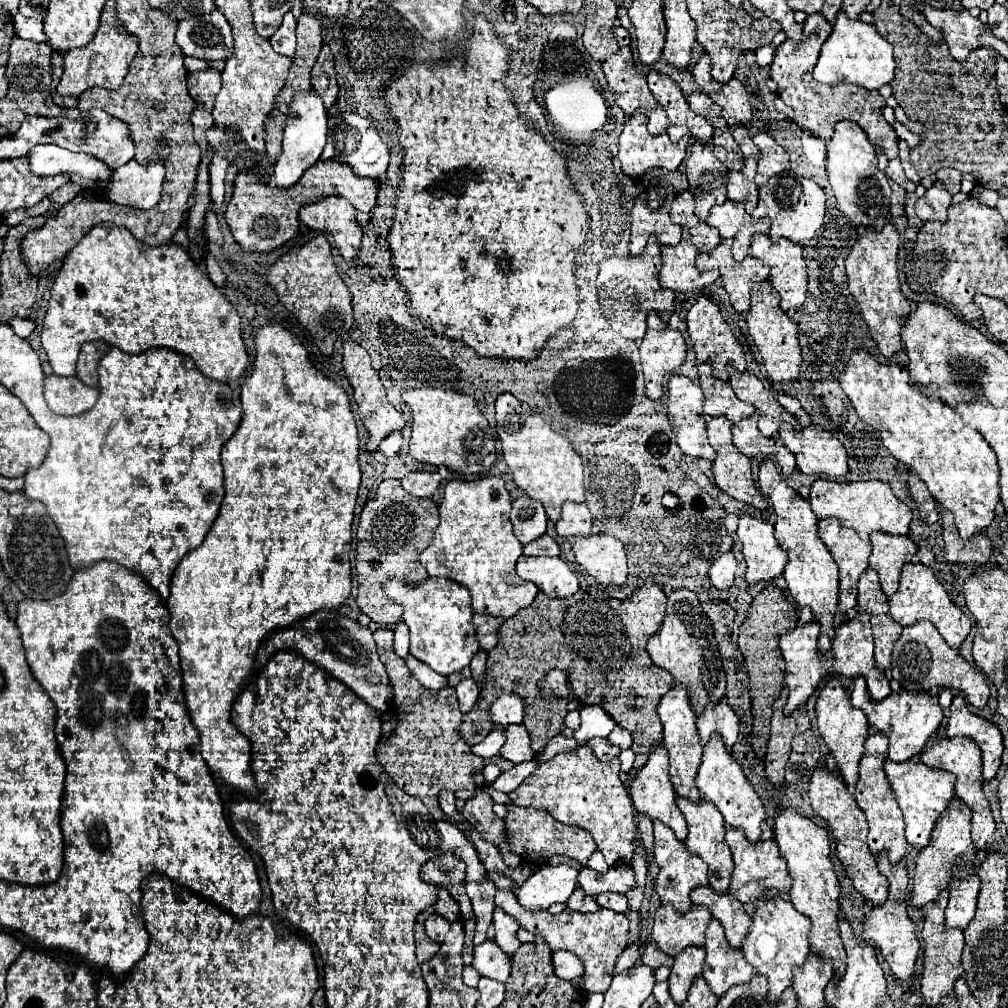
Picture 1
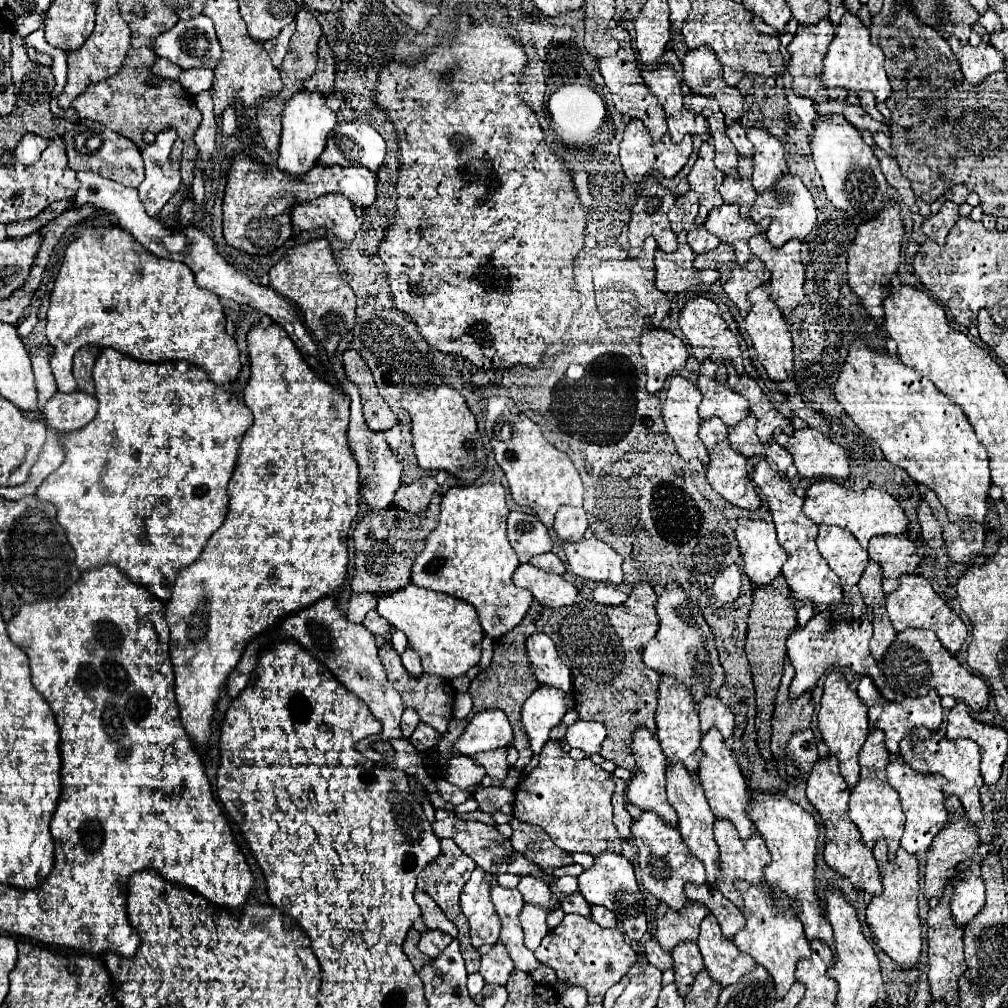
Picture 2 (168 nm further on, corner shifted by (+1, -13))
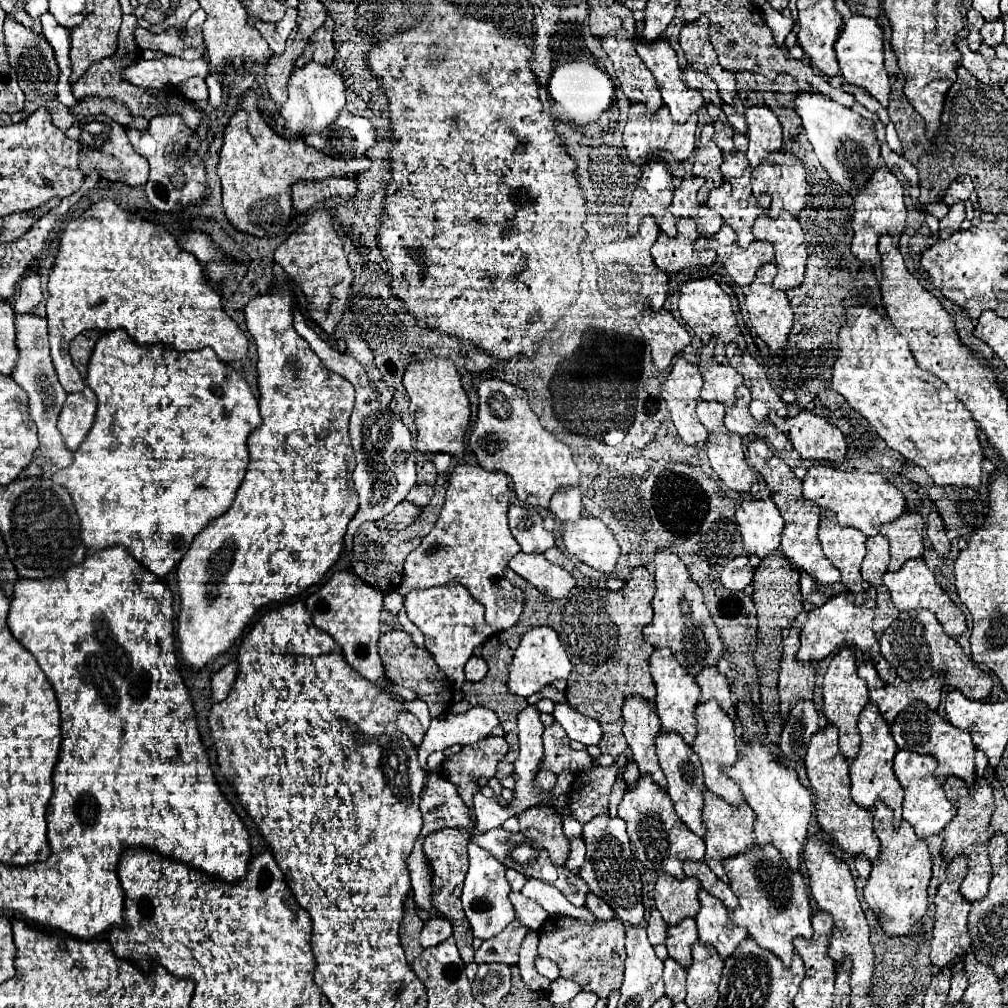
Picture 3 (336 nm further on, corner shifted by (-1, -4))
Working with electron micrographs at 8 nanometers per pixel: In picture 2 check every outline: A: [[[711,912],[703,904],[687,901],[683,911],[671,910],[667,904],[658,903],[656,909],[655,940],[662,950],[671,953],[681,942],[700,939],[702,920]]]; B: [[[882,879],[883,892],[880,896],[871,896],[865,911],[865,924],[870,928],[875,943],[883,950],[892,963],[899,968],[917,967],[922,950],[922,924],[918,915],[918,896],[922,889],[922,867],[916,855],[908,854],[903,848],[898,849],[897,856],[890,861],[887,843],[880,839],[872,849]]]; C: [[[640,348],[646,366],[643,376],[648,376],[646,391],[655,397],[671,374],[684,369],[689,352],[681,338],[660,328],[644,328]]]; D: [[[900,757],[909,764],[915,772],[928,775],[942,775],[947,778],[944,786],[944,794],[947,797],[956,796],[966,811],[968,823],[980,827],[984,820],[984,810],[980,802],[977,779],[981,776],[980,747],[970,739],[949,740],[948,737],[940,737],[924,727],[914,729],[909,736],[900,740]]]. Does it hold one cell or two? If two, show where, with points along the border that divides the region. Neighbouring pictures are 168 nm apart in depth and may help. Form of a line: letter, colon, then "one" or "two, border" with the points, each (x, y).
A: one
B: one
C: one
D: one

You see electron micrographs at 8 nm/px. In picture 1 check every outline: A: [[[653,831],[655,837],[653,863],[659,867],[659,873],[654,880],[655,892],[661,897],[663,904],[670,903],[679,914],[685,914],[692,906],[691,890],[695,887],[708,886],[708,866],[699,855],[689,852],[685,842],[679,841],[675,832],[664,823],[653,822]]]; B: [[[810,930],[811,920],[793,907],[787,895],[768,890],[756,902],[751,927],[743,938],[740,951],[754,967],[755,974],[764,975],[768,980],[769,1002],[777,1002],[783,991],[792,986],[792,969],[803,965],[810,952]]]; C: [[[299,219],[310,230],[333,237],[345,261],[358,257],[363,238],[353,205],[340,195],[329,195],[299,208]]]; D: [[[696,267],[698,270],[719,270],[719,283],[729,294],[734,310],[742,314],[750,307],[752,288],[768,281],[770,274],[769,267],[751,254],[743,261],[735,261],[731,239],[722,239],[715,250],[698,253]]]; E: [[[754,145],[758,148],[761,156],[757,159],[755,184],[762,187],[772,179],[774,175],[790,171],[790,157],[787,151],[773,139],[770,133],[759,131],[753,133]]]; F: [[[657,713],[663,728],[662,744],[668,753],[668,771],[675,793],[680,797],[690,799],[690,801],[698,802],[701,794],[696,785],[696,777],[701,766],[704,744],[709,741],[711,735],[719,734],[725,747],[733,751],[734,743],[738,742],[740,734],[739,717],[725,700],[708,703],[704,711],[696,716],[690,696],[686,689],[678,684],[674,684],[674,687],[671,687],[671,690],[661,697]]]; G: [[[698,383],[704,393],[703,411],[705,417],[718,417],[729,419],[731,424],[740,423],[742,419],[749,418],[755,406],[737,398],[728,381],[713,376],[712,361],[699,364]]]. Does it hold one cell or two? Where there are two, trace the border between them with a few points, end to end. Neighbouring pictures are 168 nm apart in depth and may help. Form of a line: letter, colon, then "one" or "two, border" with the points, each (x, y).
A: one
B: one
C: one
D: one
E: one
F: two, border (696, 716), (695, 728), (703, 744)
G: one

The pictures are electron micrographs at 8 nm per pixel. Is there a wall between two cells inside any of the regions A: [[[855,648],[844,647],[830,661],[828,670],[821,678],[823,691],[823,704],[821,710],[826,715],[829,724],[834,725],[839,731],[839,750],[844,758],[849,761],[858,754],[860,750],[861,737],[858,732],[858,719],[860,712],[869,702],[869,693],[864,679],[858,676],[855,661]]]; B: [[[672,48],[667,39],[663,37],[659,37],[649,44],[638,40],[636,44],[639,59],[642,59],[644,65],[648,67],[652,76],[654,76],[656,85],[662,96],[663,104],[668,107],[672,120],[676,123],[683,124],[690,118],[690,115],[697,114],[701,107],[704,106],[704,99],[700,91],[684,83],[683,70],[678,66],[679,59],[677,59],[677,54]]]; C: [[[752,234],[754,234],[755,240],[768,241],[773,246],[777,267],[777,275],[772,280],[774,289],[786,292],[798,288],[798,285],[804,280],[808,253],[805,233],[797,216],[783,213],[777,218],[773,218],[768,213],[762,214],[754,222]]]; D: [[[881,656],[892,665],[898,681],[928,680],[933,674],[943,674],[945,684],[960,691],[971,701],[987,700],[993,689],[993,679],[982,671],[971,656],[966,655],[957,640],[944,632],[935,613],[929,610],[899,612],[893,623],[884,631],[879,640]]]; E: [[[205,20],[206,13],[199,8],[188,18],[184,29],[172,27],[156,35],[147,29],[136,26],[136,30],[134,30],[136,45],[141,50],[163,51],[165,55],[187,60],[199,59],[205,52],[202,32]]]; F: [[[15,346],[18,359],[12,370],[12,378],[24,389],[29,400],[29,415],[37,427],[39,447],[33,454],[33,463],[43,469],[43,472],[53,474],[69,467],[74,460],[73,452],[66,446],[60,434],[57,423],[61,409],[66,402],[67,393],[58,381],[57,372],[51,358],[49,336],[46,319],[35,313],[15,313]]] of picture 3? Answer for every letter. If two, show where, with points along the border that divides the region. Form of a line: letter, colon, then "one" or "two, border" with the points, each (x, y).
A: one
B: one
C: one
D: one
E: one
F: one

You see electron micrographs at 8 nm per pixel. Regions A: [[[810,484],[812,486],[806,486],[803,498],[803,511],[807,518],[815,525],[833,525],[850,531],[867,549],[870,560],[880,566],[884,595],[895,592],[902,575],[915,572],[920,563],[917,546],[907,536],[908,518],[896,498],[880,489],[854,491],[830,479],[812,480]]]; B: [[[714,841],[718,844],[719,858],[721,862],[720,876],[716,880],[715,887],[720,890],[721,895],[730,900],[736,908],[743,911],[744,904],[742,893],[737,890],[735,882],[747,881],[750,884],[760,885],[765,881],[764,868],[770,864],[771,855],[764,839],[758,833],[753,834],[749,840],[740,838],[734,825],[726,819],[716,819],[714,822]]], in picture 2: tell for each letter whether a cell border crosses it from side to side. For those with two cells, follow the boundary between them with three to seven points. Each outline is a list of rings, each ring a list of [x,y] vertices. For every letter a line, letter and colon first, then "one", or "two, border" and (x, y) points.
A: two, border (906, 533), (875, 535), (868, 541), (867, 548)
B: one

